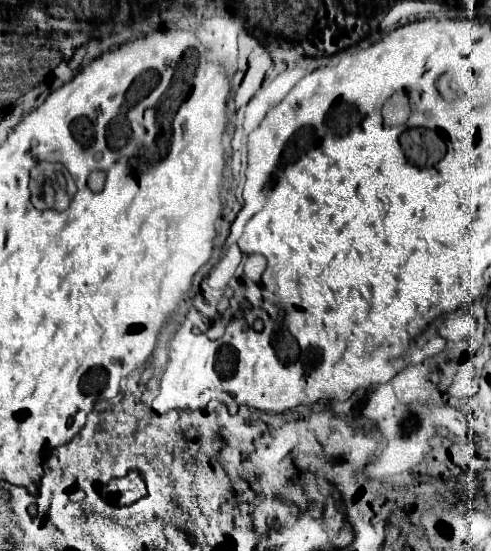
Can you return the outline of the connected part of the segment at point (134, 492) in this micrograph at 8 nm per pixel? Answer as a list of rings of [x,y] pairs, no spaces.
[[[132,469],[124,477],[112,479],[104,490],[110,503],[127,506],[146,495],[146,483],[142,479],[142,473]]]

